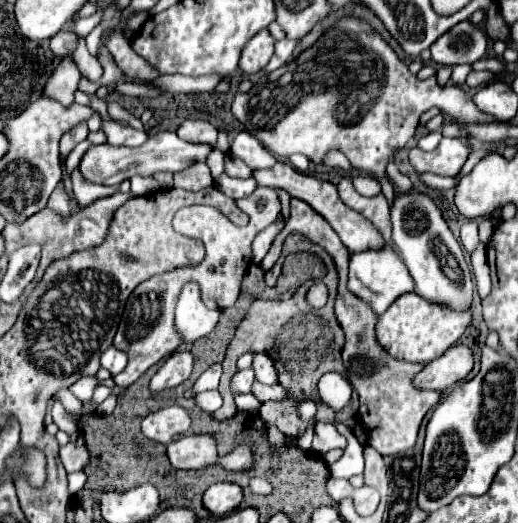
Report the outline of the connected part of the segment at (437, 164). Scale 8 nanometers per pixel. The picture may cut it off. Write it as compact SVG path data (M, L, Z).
M442 138L436 150L410 150L410 162L418 172L432 172L440 176L456 176L464 166L470 148L458 138Z

